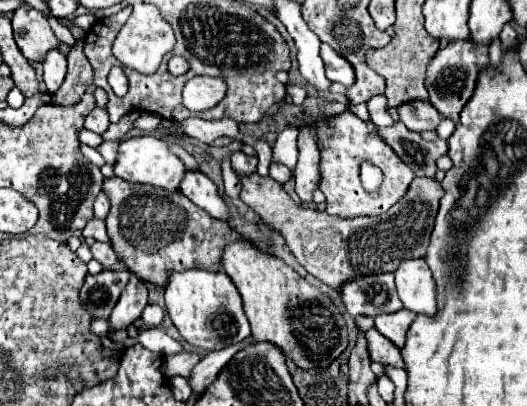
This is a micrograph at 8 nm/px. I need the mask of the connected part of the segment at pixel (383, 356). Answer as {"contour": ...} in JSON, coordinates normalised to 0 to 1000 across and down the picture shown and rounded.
{"contour":[[[702,810],[702,815],[694,815],[694,840],[698,840],[698,869],[702,869],[706,889],[767,904],[759,860],[751,850],[744,850],[744,840],[736,840],[725,820],[713,820],[713,810]]]}

